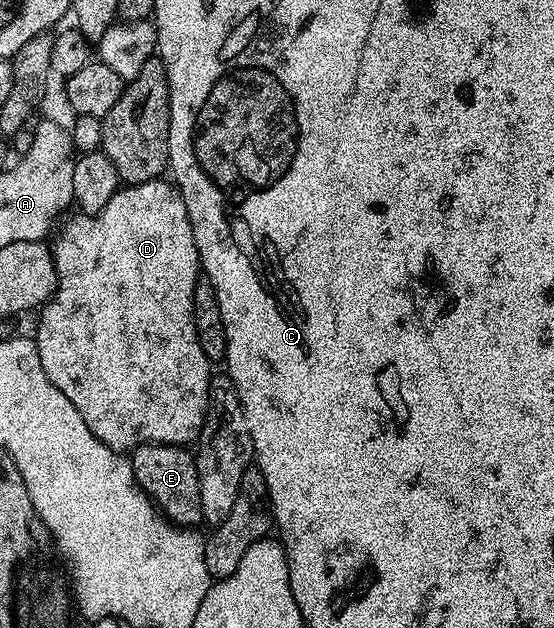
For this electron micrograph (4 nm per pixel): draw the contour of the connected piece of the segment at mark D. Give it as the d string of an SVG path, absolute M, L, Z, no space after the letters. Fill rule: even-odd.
M157 179L121 187L116 190L110 203L102 207L100 213L89 215L77 212L76 217L70 218L61 227L56 242L51 242L50 245L52 258L56 264L56 291L39 310L40 322L36 325L36 333L34 332L38 359L42 359L42 368L46 371L50 383L54 383L54 387L58 387L58 391L62 391L62 395L66 395L66 399L70 399L70 403L78 407L86 427L90 427L90 431L94 431L94 435L116 453L127 454L139 445L191 446L191 441L193 444L199 438L204 417L208 414L208 388L214 376L214 365L208 361L205 352L202 351L202 344L199 343L194 309L194 291L202 273L200 256L194 243L194 231L190 215L186 211L184 196L175 184L165 181Z

